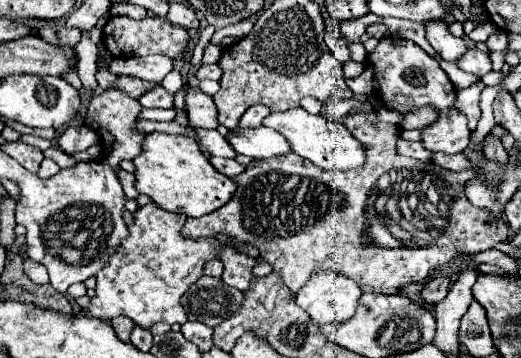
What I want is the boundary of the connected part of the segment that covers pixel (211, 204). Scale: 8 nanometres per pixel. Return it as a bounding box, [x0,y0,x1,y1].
[133,132,237,216]

